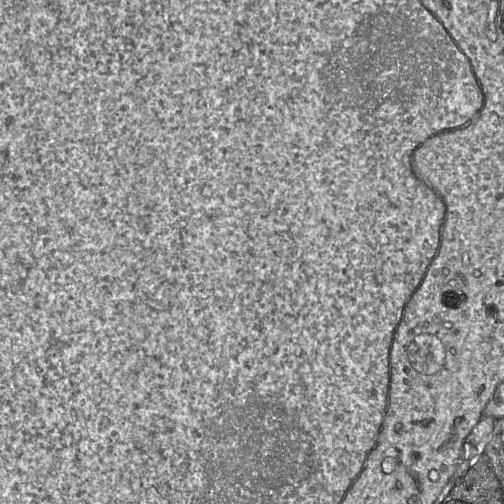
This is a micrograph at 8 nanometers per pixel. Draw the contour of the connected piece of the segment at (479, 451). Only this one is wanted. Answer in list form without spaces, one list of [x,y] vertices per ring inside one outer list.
[[[483,416],[472,429],[464,442],[464,460],[457,467],[453,479],[461,478],[470,465],[479,457],[484,456],[485,447],[488,444],[496,419]]]

